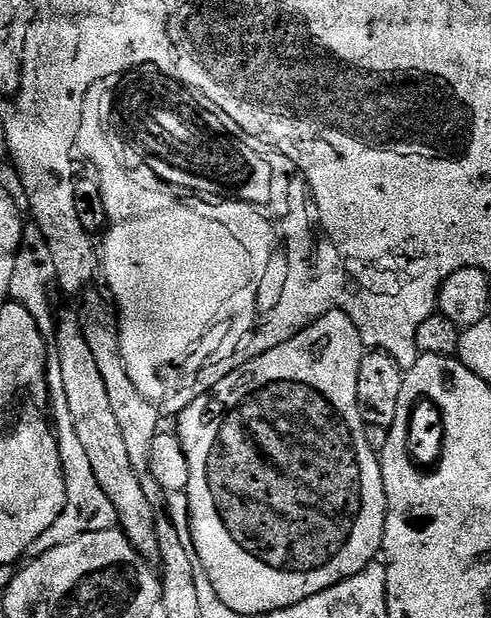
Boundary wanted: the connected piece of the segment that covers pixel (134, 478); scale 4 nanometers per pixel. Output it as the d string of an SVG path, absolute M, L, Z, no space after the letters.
M66 309L63 313L61 310L56 321L56 351L60 355L60 375L64 379L64 391L68 391L72 423L76 423L80 441L84 443L84 449L92 459L92 469L96 471L96 479L104 495L108 495L108 499L112 499L112 507L116 507L117 528L122 530L123 535L143 557L150 559L160 547L160 539L156 535L160 513L150 502L148 495L144 495L143 474L132 467L132 459L128 456L128 447L120 431L120 422L112 412L112 403L108 399L108 387L104 387L104 375L100 375L92 347L88 347L83 318L79 314L78 317L72 310Z

